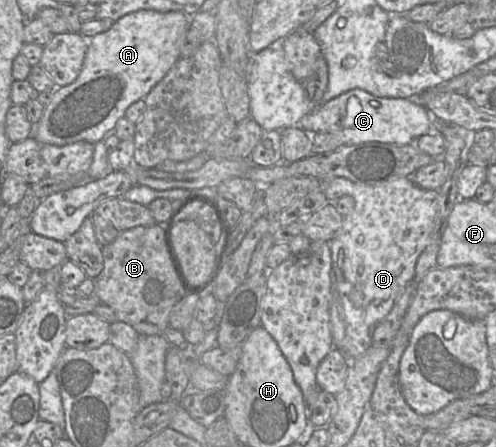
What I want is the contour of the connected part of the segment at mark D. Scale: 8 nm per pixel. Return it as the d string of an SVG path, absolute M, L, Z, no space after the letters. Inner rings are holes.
M335 177L323 182L323 192L328 202L334 202L344 195L352 196L355 201L354 208L343 218L340 230L330 241L330 249L331 279L333 288L340 295L346 324L342 352L349 358L356 359L372 346L372 332L375 326L388 315L406 286L414 281L416 262L427 246L434 228L438 191L421 188L410 177L391 179L377 185Z

